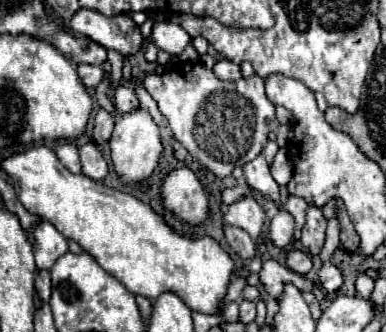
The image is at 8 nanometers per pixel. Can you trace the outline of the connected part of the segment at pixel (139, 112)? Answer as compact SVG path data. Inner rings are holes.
M136 107L134 111L120 115L120 119L116 119L114 133L110 137L110 151L112 151L112 163L116 167L116 173L124 183L140 183L152 175L154 167L158 165L160 153L164 149L160 131L162 129L156 125L152 115L142 107Z

